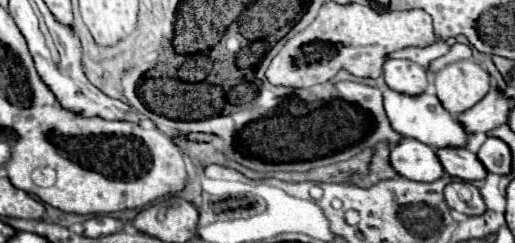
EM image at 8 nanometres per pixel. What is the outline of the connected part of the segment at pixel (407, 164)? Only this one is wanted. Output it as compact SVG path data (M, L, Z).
M407 137L399 139L391 147L389 163L395 173L411 181L437 181L443 175L435 149Z

